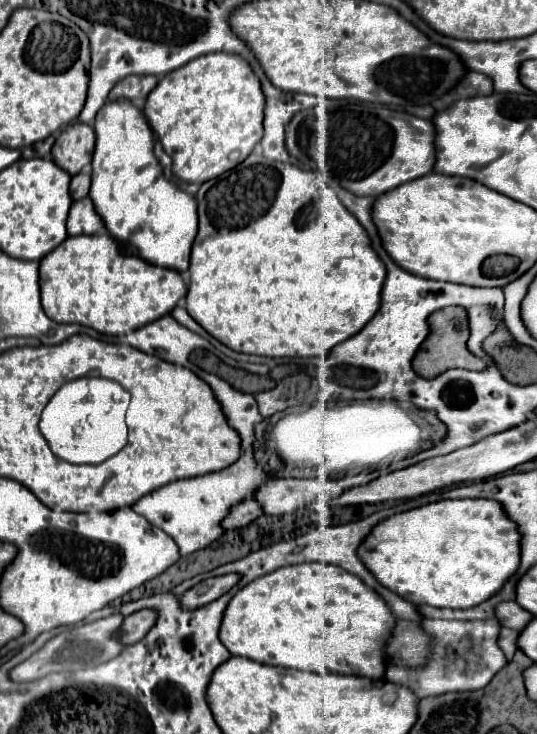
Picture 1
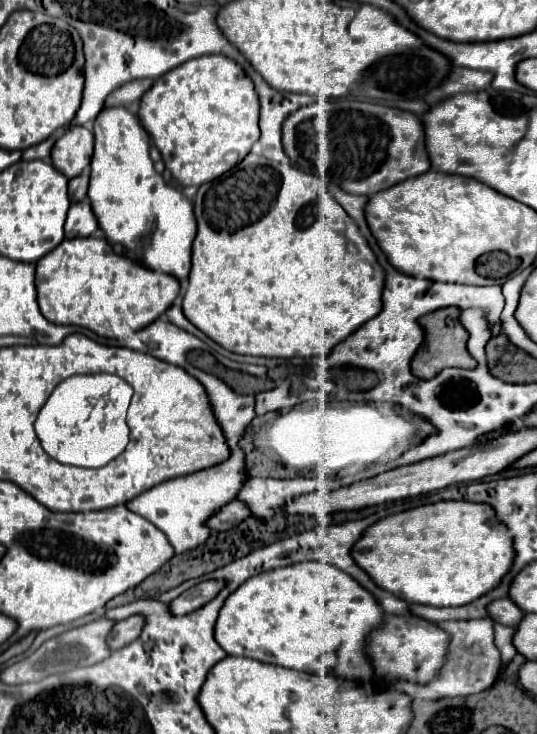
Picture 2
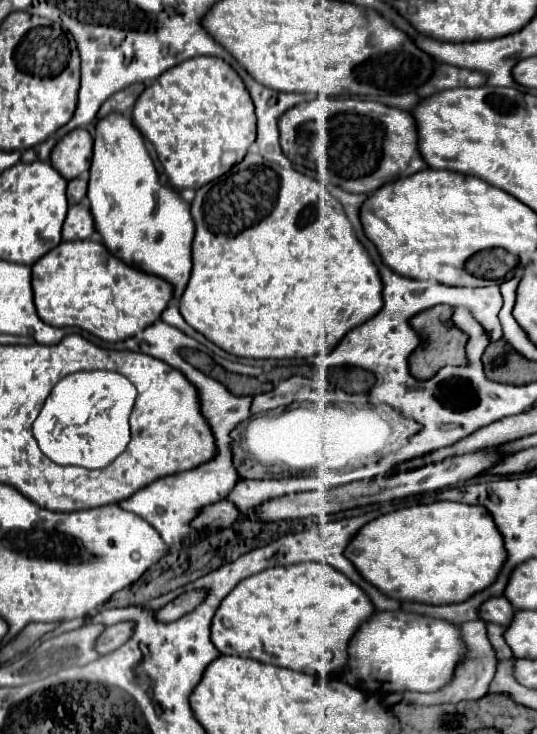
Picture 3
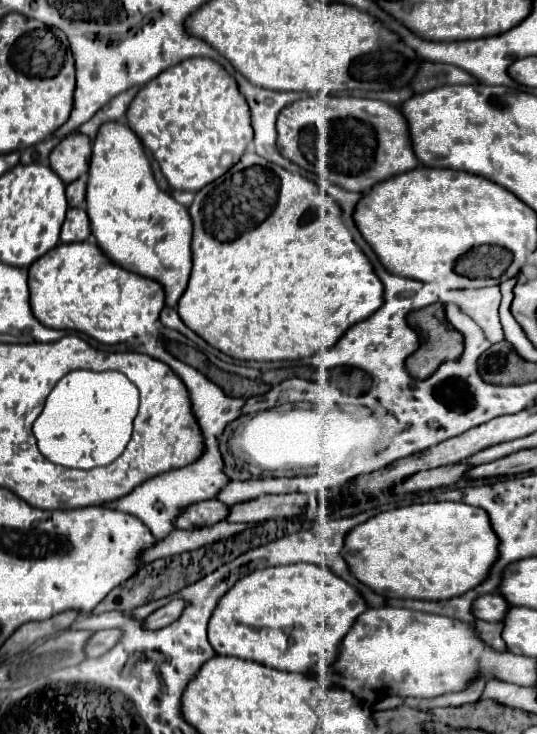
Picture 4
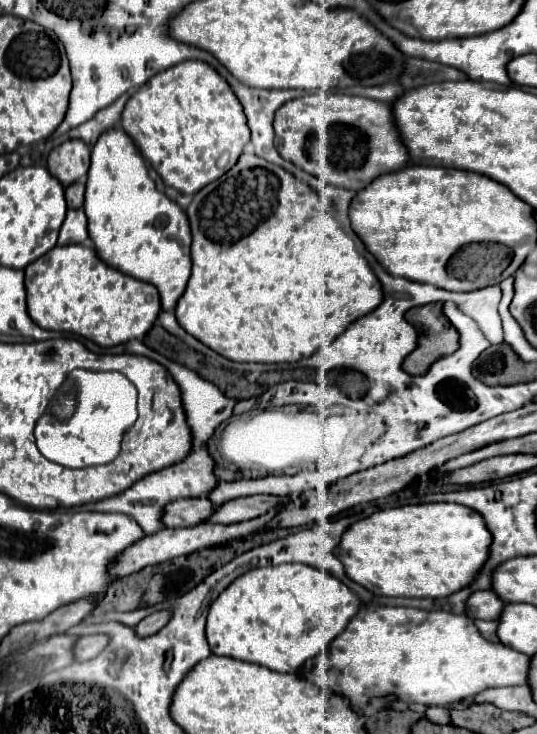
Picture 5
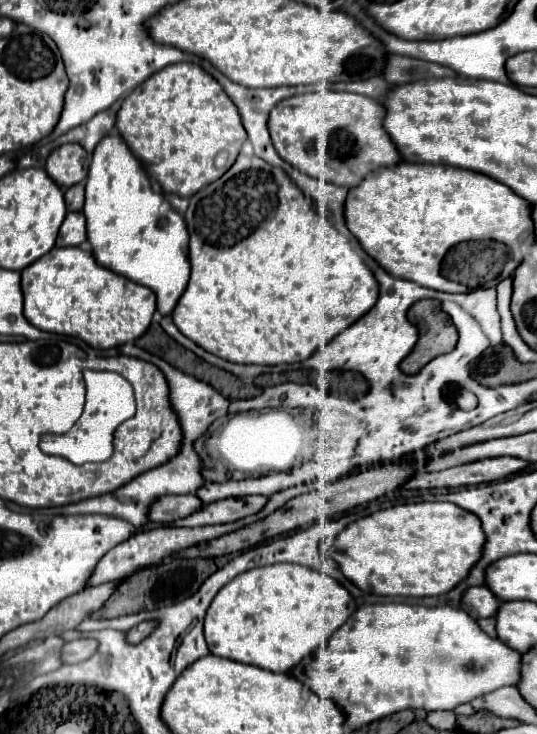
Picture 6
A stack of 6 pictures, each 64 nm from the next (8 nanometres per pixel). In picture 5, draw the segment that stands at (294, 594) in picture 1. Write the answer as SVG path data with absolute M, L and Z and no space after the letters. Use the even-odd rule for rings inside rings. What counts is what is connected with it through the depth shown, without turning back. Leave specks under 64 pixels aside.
M280 564L236 578L210 606L206 638L212 654L254 662L276 672L296 672L308 658L322 658L362 602L346 584L320 568Z

